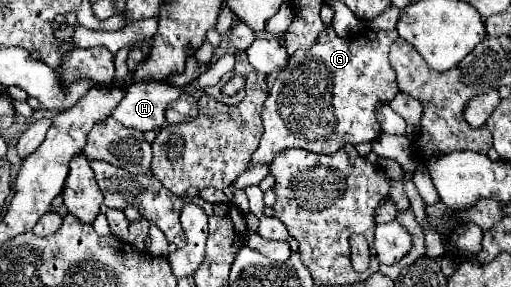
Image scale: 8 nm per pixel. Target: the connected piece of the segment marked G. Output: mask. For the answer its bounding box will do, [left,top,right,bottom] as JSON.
[251,25,397,163]

